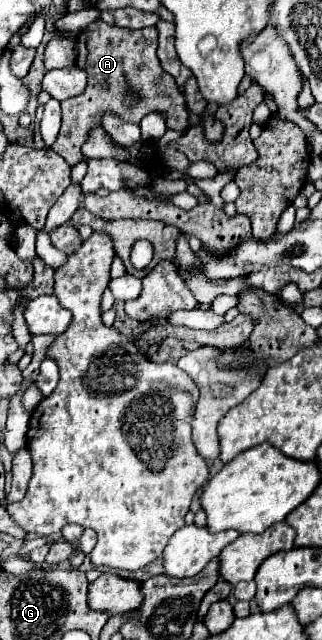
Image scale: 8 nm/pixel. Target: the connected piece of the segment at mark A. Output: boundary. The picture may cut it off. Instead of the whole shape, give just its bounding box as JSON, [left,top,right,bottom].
[51,20,189,166]

